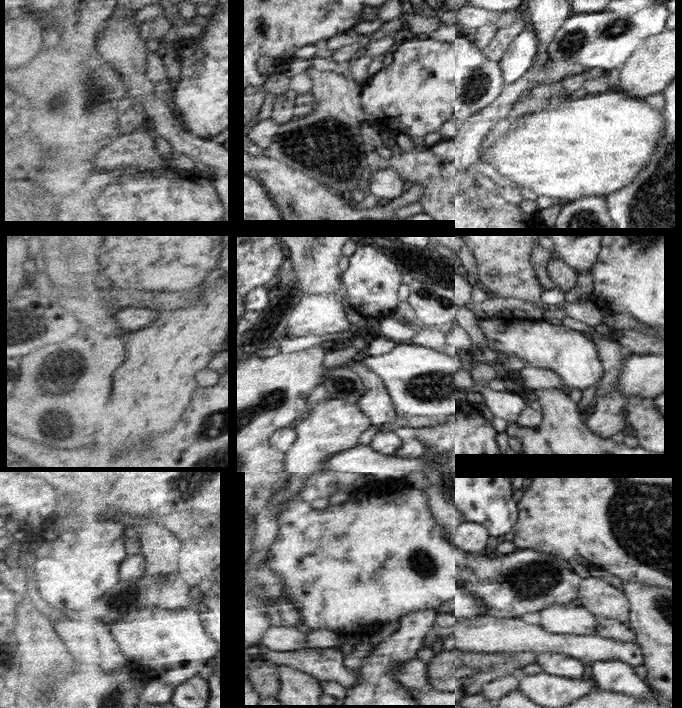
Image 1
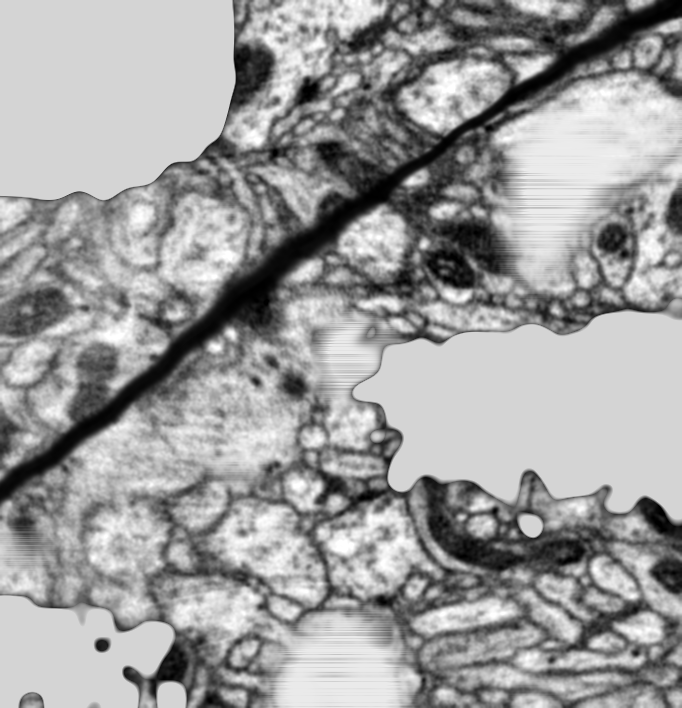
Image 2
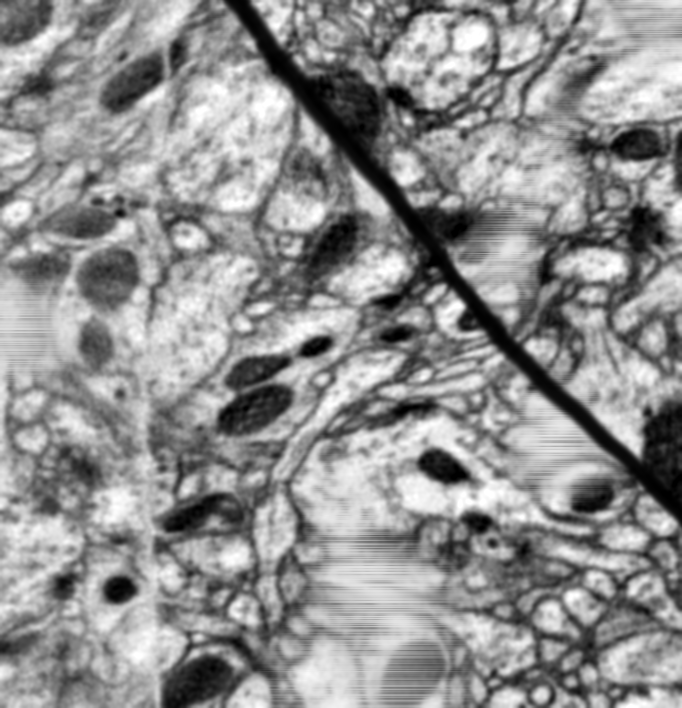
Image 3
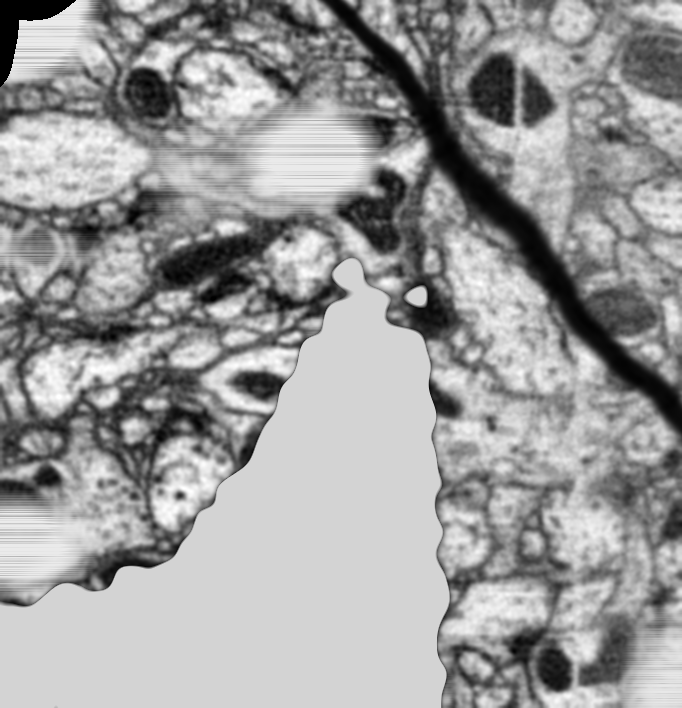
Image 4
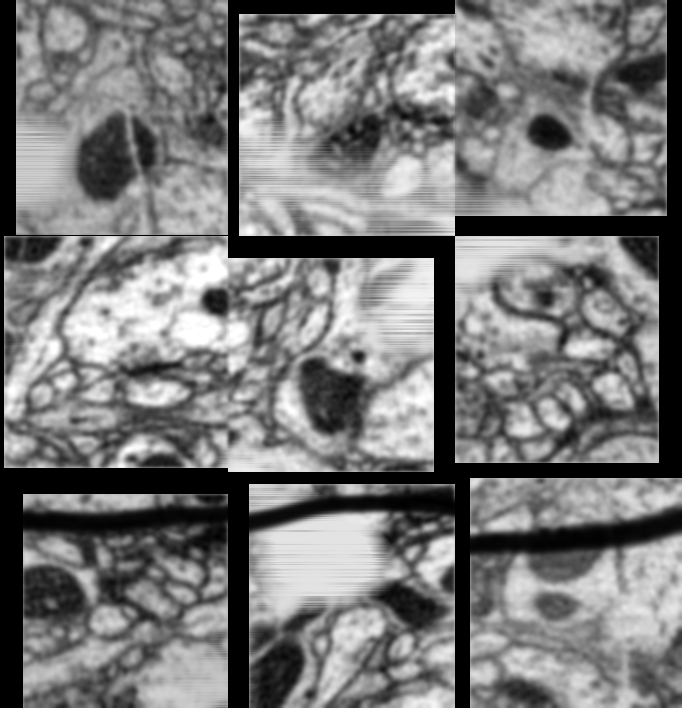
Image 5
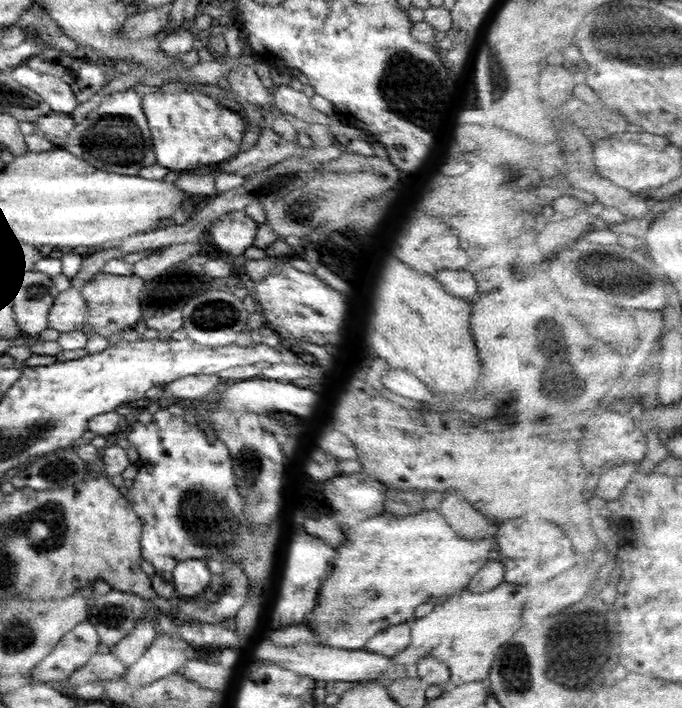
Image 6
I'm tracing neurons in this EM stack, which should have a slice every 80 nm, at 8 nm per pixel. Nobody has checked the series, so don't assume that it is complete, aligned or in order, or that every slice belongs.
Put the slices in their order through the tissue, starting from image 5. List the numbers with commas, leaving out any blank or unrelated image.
5, 3, 1, 4, 2, 6

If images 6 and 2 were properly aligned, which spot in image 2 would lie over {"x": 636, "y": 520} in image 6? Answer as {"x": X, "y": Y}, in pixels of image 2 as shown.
{"x": 12, "y": 514}

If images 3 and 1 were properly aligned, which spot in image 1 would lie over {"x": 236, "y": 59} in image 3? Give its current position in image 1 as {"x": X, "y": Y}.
{"x": 147, "y": 167}

